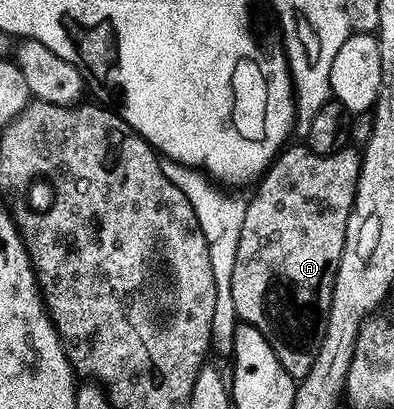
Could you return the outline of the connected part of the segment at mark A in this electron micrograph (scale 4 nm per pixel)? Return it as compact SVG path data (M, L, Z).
M306 146L287 148L268 165L267 172L259 177L255 185L256 193L253 196L251 194L248 200L238 252L235 255L231 293L237 321L259 330L266 342L270 342L286 374L299 382L306 374L310 374L310 366L320 349L322 332L319 327L300 328L298 321L288 320L288 292L292 295L293 306L300 312L309 308L312 312L326 314L330 310L332 283L344 245L344 231L352 209L352 199L356 196L361 153L351 152L347 146L325 156L314 154Z

